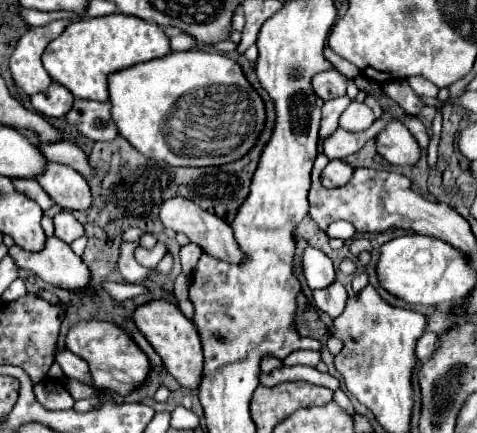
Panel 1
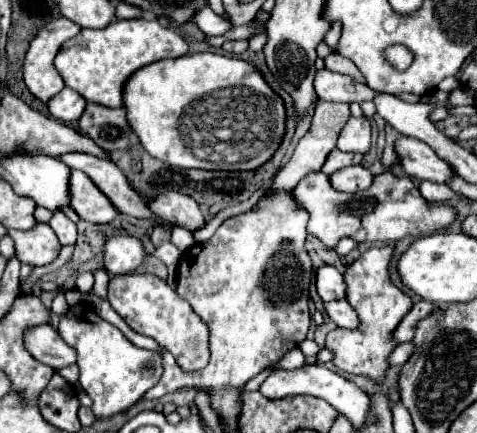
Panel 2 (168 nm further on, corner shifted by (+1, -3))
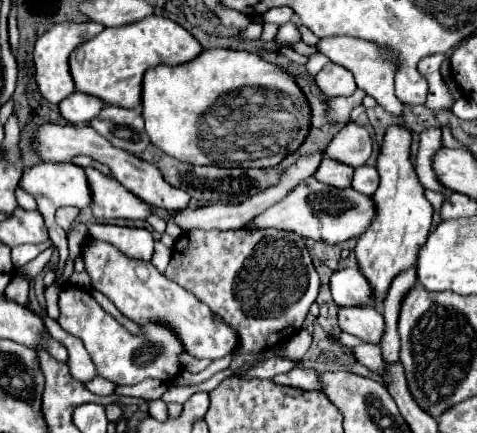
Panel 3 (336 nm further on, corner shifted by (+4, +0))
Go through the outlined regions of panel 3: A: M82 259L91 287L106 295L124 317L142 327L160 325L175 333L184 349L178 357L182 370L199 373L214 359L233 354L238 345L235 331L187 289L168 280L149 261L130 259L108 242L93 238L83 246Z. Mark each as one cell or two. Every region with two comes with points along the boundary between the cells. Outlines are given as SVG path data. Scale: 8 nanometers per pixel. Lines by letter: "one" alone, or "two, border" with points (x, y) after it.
A: two, border (184, 352), (197, 358), (210, 358), (212, 360)

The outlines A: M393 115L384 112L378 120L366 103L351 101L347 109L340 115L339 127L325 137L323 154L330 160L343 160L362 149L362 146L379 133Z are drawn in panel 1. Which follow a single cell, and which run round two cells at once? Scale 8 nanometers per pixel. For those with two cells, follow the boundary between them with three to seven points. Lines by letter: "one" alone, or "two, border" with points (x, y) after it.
A: two, border (377, 120), (363, 130), (351, 131), (342, 126), (339, 127)

